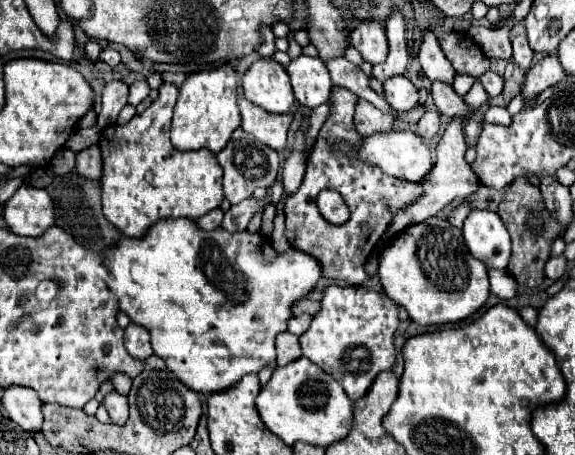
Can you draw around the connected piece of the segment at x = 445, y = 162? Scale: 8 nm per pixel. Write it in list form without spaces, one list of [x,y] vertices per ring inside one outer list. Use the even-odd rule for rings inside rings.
[[[469,114],[467,116],[453,116],[445,128],[445,132],[441,134],[441,140],[437,144],[437,160],[433,164],[433,168],[429,170],[429,174],[419,182],[419,188],[421,188],[421,194],[417,196],[415,202],[411,202],[409,206],[401,208],[401,210],[395,210],[393,214],[393,220],[387,228],[387,232],[383,234],[383,240],[389,240],[393,238],[395,234],[399,234],[401,230],[405,230],[407,226],[411,224],[419,224],[435,214],[439,214],[441,210],[445,210],[445,206],[449,206],[451,202],[459,202],[463,200],[465,196],[471,196],[479,182],[477,182],[477,176],[473,174],[471,166],[463,160],[465,156],[465,150],[467,150],[467,144],[465,144],[465,134],[463,134],[463,126],[467,122]]]

